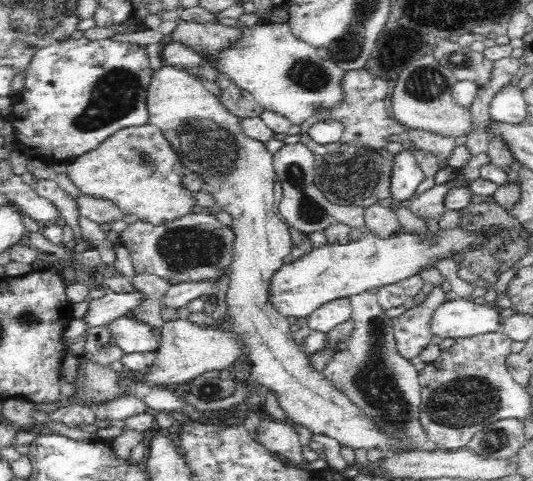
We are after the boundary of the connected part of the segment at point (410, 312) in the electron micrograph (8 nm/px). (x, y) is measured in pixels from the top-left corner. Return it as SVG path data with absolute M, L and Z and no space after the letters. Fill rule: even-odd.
M437 284L422 304L416 306L409 302L408 309L393 318L397 349L405 358L419 356L431 344L432 336L428 329L428 322L431 320L433 310L446 302L444 296L445 291L440 284Z

